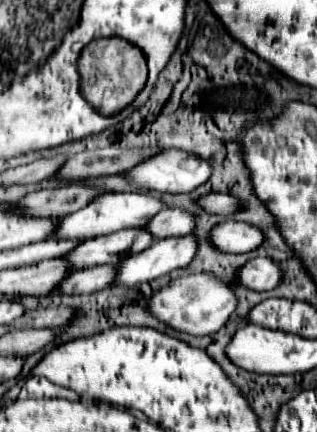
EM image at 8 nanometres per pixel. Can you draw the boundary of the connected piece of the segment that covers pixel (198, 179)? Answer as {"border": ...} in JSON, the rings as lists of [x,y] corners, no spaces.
{"border":[[[167,149],[159,155],[155,155],[153,159],[147,159],[145,163],[125,171],[123,175],[145,187],[145,189],[153,189],[153,191],[159,191],[159,193],[191,193],[195,187],[199,185],[205,185],[211,177],[213,169],[211,169],[211,163],[201,159],[199,155],[195,153],[187,153],[187,151],[179,151],[179,149]]]}

